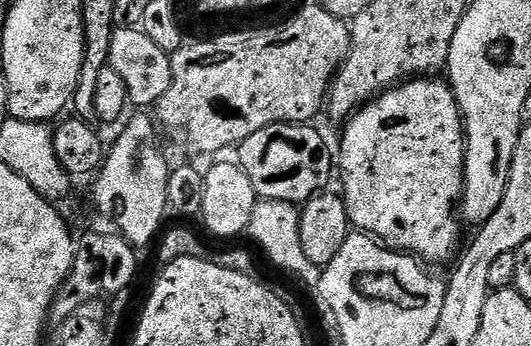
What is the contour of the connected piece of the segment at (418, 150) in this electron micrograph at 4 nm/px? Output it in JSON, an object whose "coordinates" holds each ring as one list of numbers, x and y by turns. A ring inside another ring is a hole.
{"coordinates":[[417,76,361,106,347,119,340,154,338,150,338,178,344,181,342,197,349,223,359,233,371,234,387,249,411,254,425,263,451,263,461,245,458,203,464,192,464,117,449,83,440,80,436,76]]}

